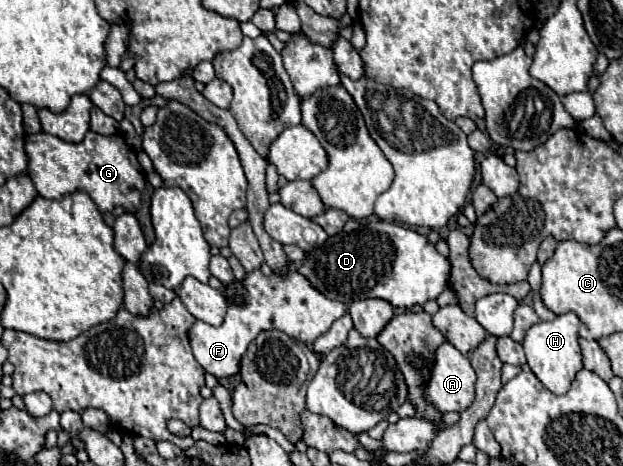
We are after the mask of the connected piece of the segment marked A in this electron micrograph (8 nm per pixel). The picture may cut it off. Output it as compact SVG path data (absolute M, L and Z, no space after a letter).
M448 341L436 351L432 379L426 387L426 397L442 411L466 411L476 397L476 371L466 355L462 355Z

